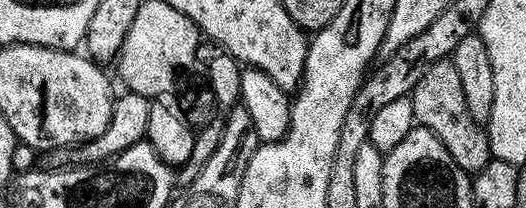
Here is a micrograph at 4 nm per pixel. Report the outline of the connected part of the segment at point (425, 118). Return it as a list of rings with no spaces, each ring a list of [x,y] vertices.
[[[443,58],[431,64],[409,98],[414,110],[415,121],[422,128],[427,128],[442,139],[442,145],[462,170],[473,175],[488,164],[492,158],[490,141],[486,130],[478,125],[469,113],[454,60]]]

